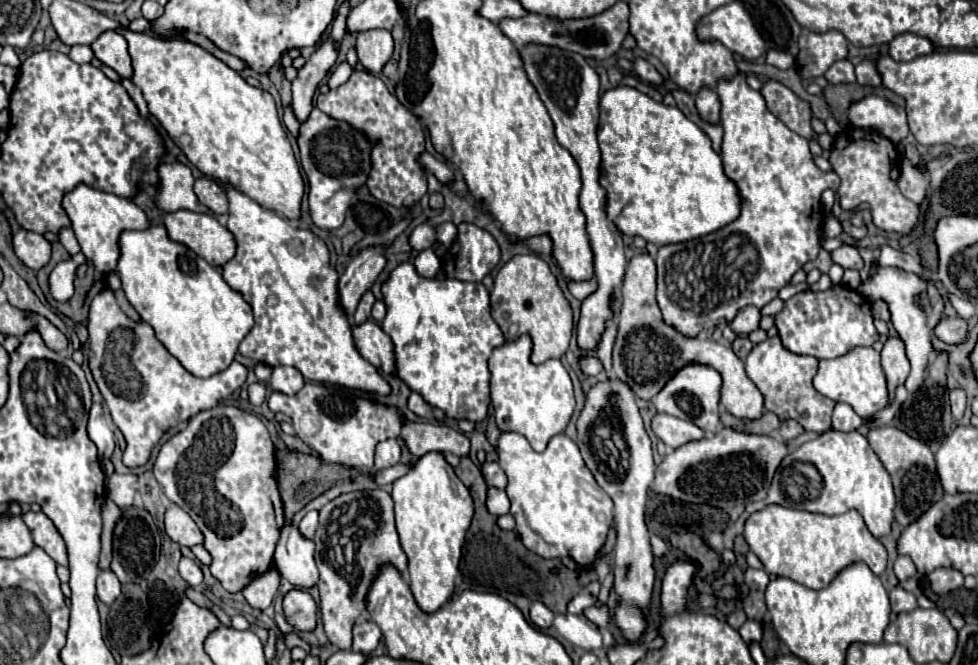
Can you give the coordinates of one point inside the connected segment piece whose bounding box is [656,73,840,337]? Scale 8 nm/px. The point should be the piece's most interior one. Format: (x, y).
(702, 282)

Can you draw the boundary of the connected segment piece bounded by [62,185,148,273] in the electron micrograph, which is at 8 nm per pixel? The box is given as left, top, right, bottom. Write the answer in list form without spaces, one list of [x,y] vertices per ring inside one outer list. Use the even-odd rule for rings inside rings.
[[[78,185],[70,193],[66,193],[62,199],[62,207],[72,223],[72,231],[82,247],[82,253],[92,261],[98,273],[114,271],[118,257],[120,257],[118,237],[124,229],[146,229],[148,227],[148,217],[130,199],[118,197],[114,193],[106,193],[100,189],[92,189],[88,185]]]

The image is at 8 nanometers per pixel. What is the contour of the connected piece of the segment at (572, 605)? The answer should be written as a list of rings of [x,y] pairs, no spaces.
[[[582,591],[580,595],[576,595],[576,597],[568,603],[568,613],[578,615],[578,613],[582,613],[586,607],[590,607],[590,605],[594,605],[594,597],[590,597],[586,591]]]

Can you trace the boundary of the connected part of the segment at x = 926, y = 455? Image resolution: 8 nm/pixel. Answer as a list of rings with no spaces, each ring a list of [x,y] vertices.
[[[896,427],[870,429],[868,443],[872,445],[878,459],[882,461],[882,465],[886,467],[886,471],[892,477],[894,495],[896,495],[894,519],[904,529],[906,525],[910,525],[910,521],[916,521],[926,509],[930,509],[930,505],[940,501],[944,495],[938,473],[936,473],[934,455],[928,445],[920,443],[918,439],[912,439],[910,435],[906,435],[904,431],[900,431]]]

